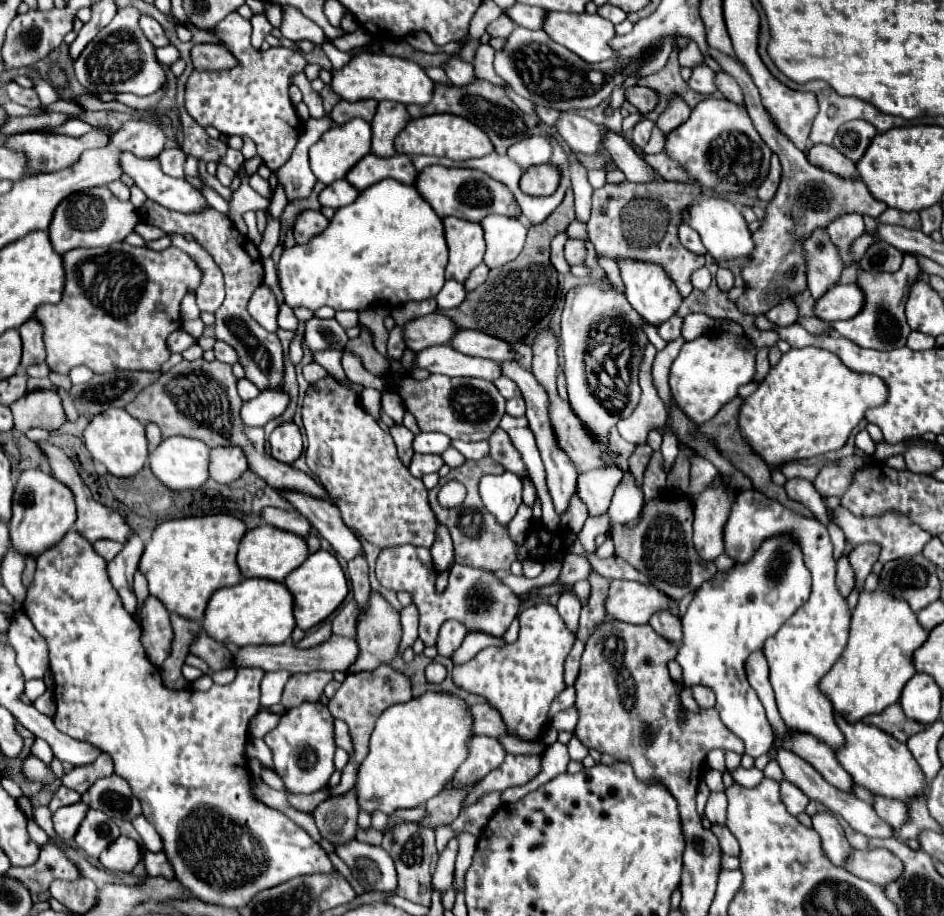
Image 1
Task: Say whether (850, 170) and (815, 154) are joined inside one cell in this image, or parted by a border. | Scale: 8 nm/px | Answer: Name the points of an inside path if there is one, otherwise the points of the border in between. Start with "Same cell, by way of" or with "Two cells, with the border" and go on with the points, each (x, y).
Same cell, by way of (833, 161)

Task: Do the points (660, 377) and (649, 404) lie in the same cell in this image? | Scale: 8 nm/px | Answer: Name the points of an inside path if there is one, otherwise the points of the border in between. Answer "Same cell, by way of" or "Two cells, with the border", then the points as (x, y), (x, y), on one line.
Two cells, with the border (657, 351), (652, 367), (652, 377), (654, 387), (660, 399), (664, 402), (667, 419)

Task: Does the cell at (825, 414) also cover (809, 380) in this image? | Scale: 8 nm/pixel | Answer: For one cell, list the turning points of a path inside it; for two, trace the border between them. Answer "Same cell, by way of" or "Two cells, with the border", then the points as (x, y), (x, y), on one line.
Same cell, by way of (817, 396)

